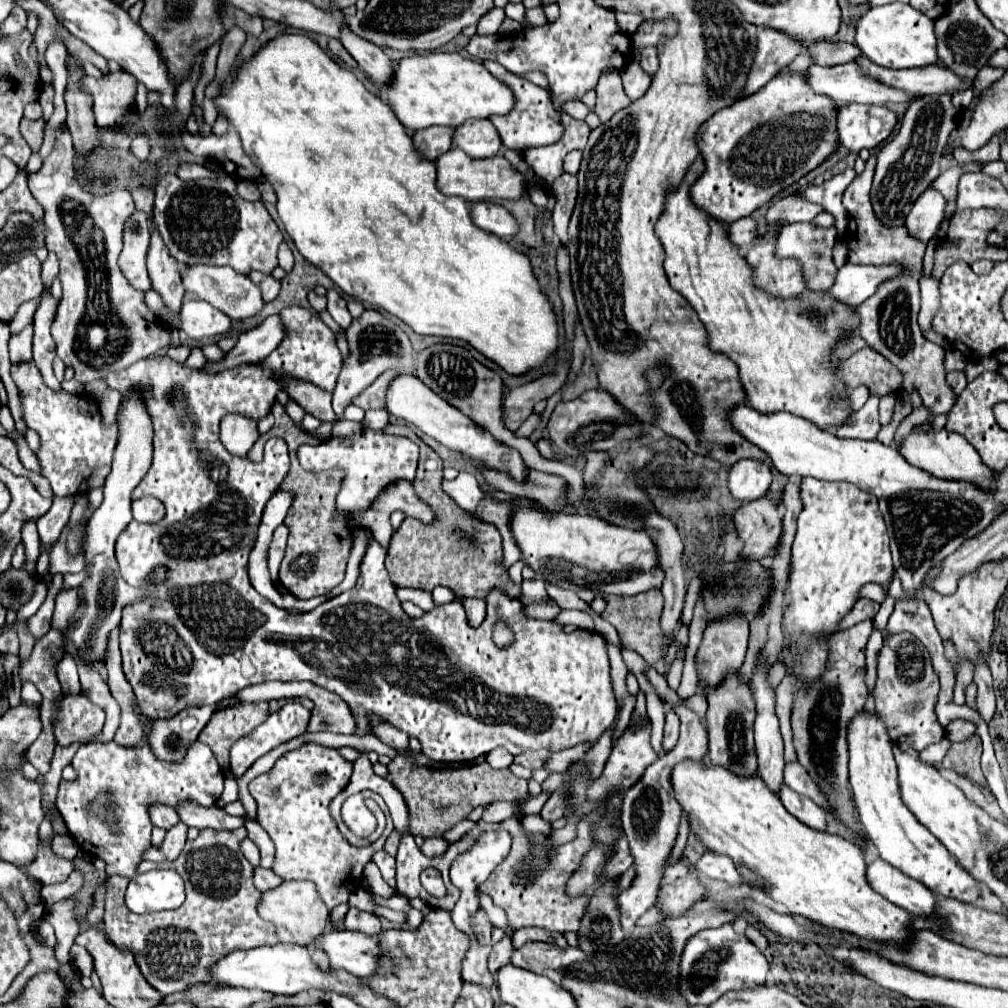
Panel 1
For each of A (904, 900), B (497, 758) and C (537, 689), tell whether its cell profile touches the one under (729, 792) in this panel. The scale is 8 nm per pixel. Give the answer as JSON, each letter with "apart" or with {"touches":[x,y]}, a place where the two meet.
{"A":{"touches":[884,896]},"B":"apart","C":"apart"}

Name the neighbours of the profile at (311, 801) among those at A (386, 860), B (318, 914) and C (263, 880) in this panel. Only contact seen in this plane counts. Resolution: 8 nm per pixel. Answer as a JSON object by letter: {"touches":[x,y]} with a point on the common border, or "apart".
{"A":{"touches":[375,852]},"B":{"touches":[313,885]},"C":{"touches":[276,874]}}

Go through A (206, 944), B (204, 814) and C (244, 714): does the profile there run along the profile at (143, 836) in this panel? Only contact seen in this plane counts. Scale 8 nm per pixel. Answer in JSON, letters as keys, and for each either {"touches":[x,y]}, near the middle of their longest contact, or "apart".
{"A":{"touches":[117,875]},"B":{"touches":[196,804]},"C":{"touches":[214,755]}}

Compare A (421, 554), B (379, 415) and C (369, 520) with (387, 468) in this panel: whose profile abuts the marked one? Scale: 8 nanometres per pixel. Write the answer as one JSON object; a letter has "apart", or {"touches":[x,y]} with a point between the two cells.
{"A":{"touches":[418,455]},"B":{"touches":[372,429]},"C":{"touches":[379,493]}}

